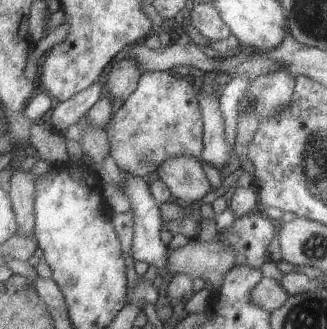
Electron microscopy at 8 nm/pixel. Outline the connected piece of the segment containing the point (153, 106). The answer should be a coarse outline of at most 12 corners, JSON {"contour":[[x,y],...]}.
{"contour":[[146,71],[111,123],[113,157],[148,178],[202,159],[196,88]]}

